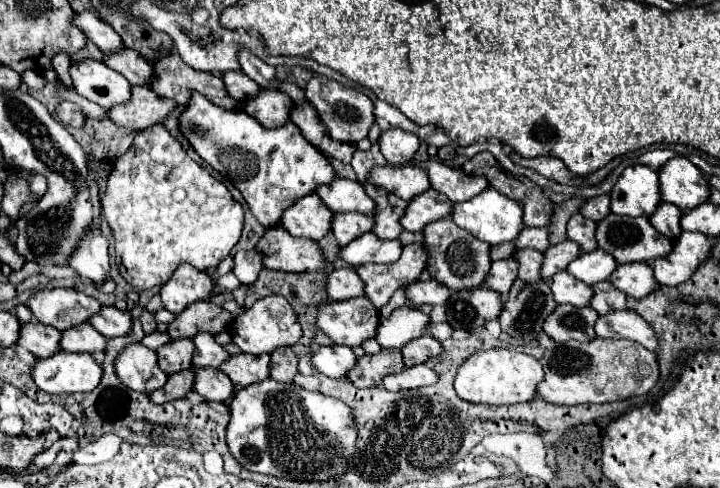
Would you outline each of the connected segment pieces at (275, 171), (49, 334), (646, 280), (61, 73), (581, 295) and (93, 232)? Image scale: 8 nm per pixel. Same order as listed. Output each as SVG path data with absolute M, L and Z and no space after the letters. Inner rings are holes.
M190 92L190 100L178 124L182 136L190 140L196 154L242 192L252 214L264 228L276 226L284 208L314 192L318 184L330 184L336 176L324 154L302 136L294 122L286 122L278 128L264 128L242 110L218 108L198 92Z
M28 322L28 324L22 324L20 328L18 344L30 350L36 358L42 358L42 356L52 356L58 350L58 336L60 336L60 330L56 330L54 326Z
M646 262L618 264L608 280L620 292L624 292L626 296L632 296L636 300L640 300L640 296L646 296L646 292L652 292L658 286L658 282L654 280L654 274L650 272L650 266Z
M58 52L58 54L52 58L52 66L54 66L54 70L56 70L60 82L64 82L64 84L72 84L70 74L68 74L68 68L70 68L70 56L68 56L66 52L64 52L64 54Z
M558 272L550 280L550 288L554 294L554 300L558 304L574 304L574 306L588 306L592 288L588 284L582 284L580 280L574 280L568 272Z
M90 228L74 248L68 266L82 278L100 284L108 278L108 240L100 228Z

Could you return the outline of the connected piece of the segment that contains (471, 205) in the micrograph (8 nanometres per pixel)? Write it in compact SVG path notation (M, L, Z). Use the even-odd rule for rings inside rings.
M486 188L484 192L480 192L478 196L466 200L466 202L458 202L452 208L452 222L464 230L468 230L470 234L474 234L478 240L494 246L494 244L502 244L502 242L512 242L522 228L522 208L518 208L518 204L514 204L514 200L502 196L498 190L494 188Z

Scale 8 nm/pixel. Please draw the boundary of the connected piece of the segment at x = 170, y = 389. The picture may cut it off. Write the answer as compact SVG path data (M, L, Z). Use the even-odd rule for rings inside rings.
M182 370L182 372L176 372L176 374L170 374L166 384L154 392L148 394L148 398L156 404L164 404L164 402L170 402L170 400L176 400L176 398L184 398L186 392L192 390L192 384L194 384L194 376L192 372L188 370Z

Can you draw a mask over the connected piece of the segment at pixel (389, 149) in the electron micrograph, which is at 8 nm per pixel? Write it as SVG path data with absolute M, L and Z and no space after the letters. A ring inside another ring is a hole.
M390 126L388 130L384 130L378 138L378 146L382 156L388 160L388 164L392 166L404 166L414 158L414 152L420 146L418 136L404 132L400 128Z

